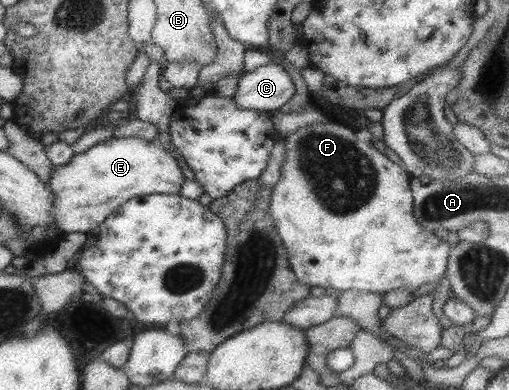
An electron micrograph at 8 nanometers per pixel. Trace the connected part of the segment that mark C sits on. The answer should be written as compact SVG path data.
M268 63L242 73L231 98L243 109L270 112L290 101L293 94L294 83L289 74L282 66Z

